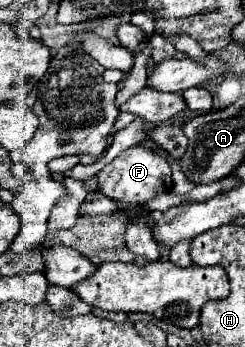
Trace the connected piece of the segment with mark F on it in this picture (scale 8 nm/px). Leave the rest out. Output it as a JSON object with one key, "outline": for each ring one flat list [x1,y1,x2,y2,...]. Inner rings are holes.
{"outline":[[132,146,124,150,120,156,116,156,110,164,106,164,96,174,96,190,104,194,110,200,126,202,126,204,144,204,168,190,172,190,172,170,166,158,158,156,152,150,146,150,142,146]]}

